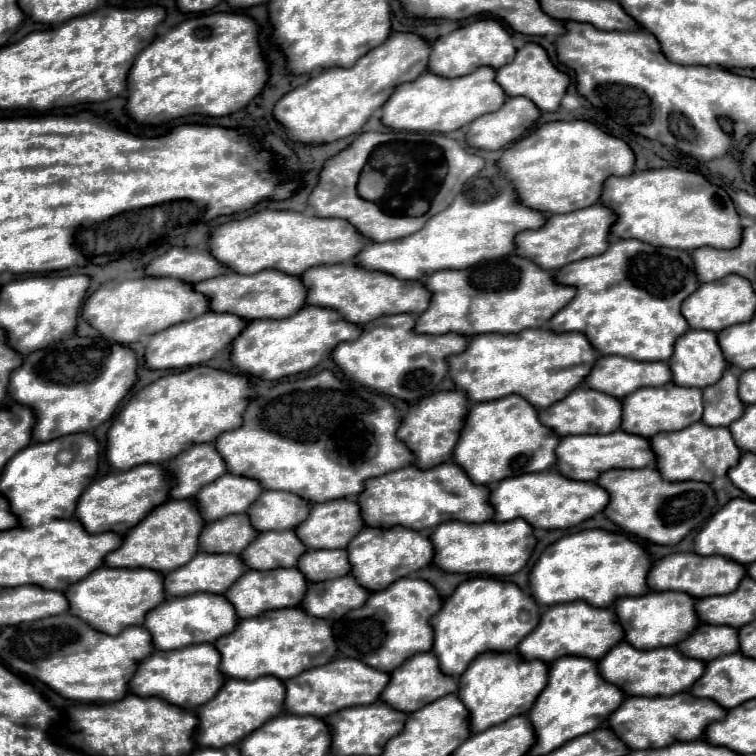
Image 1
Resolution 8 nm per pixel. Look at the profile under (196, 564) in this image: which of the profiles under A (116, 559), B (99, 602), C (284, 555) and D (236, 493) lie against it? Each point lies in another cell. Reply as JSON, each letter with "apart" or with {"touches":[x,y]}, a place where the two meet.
{"A":{"touches":[182,564]},"B":{"touches":[162,587]},"C":{"touches":[243,560]},"D":"apart"}

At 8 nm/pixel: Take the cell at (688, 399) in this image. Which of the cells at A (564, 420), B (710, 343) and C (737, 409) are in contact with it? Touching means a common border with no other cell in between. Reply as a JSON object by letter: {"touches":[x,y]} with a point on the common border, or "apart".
{"A":{"touches":[621,413]},"B":{"touches":[686,386]},"C":{"touches":[702,405]}}

